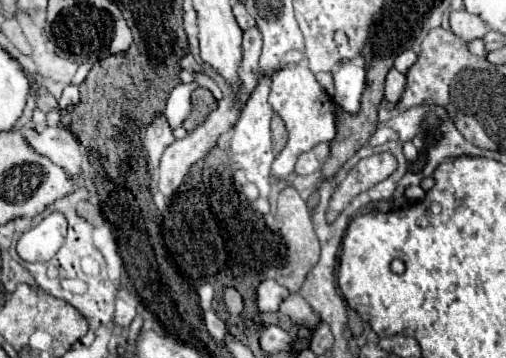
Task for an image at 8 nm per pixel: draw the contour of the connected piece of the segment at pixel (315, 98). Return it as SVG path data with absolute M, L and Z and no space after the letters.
M288 65L280 69L272 79L270 89L270 105L272 109L284 119L288 129L288 143L282 153L272 163L272 179L284 179L294 171L294 163L300 153L310 151L318 143L332 141L336 137L336 123L334 123L334 101L328 93L318 85L314 73L306 65Z

